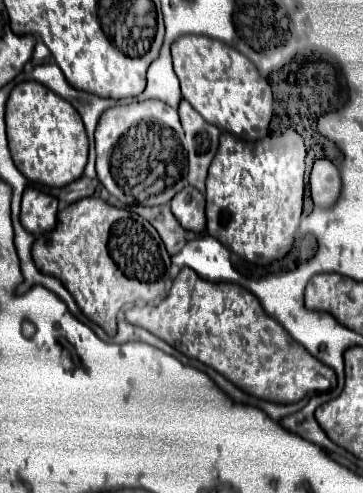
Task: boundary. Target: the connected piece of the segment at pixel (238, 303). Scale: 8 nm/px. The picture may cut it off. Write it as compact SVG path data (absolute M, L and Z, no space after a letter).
M188 267L174 279L168 297L160 305L148 307L144 315L132 315L132 309L128 309L126 319L168 341L186 357L216 369L242 391L266 401L296 403L336 387L332 367L312 357L294 341L248 289L234 283L206 281Z

